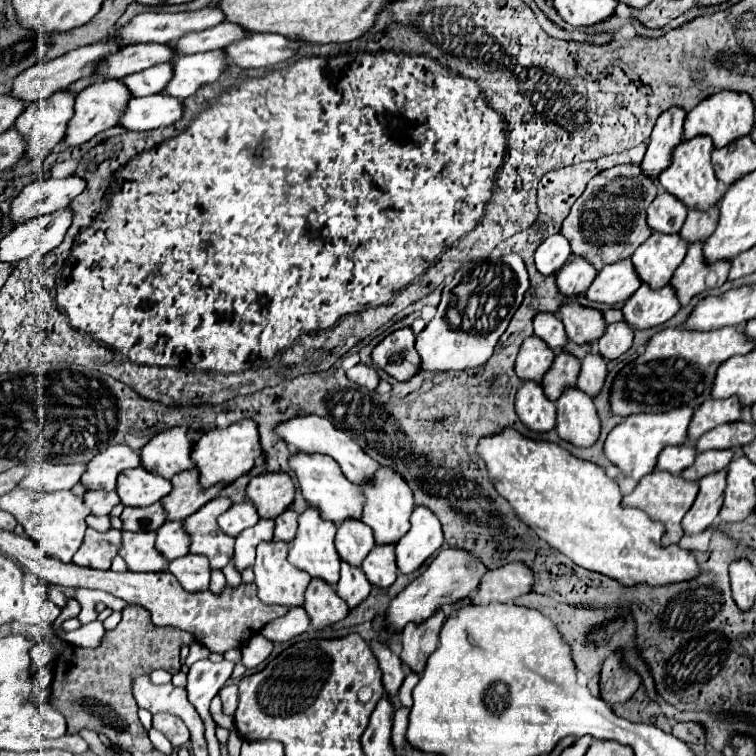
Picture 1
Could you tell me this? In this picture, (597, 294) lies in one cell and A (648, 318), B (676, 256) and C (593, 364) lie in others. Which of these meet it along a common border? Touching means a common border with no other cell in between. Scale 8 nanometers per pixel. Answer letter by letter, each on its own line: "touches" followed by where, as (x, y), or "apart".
A: touches (632, 293)
B: touches (635, 270)
C: apart

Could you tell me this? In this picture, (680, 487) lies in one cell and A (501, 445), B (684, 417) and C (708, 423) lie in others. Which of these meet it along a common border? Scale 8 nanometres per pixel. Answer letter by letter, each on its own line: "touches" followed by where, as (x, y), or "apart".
A: touches (651, 519)
B: touches (647, 473)
C: apart

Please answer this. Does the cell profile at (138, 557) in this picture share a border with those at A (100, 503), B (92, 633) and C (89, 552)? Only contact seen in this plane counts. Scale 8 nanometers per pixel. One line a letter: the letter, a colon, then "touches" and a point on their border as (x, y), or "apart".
A: apart
B: apart
C: touches (121, 542)

